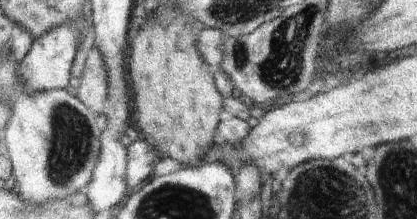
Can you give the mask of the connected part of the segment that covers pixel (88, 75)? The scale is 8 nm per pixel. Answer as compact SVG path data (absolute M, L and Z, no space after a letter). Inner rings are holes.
M91 45L87 53L85 68L81 78L73 84L73 92L79 100L90 108L94 114L103 116L102 102L107 90L107 74L105 74L105 64L101 58L101 52Z

